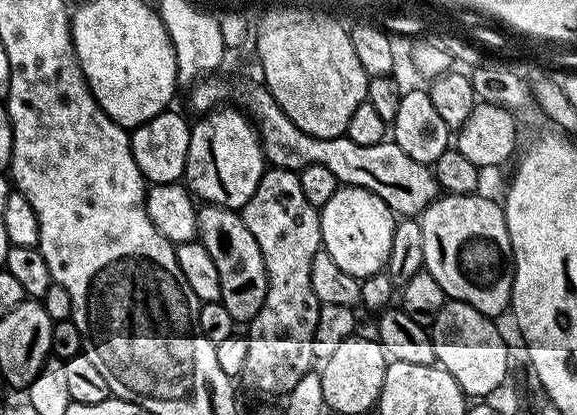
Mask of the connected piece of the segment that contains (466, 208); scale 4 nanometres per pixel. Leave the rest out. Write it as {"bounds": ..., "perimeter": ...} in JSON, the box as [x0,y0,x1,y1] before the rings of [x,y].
{"bounds":[419,194,513,318],"perimeter":[[[482,194],[468,196],[438,195],[422,210],[419,217],[423,230],[423,262],[424,271],[439,282],[449,300],[458,300],[479,314],[490,318],[498,318],[510,311],[513,298],[513,251],[511,238],[507,234],[505,209],[500,203],[488,200]]]}

